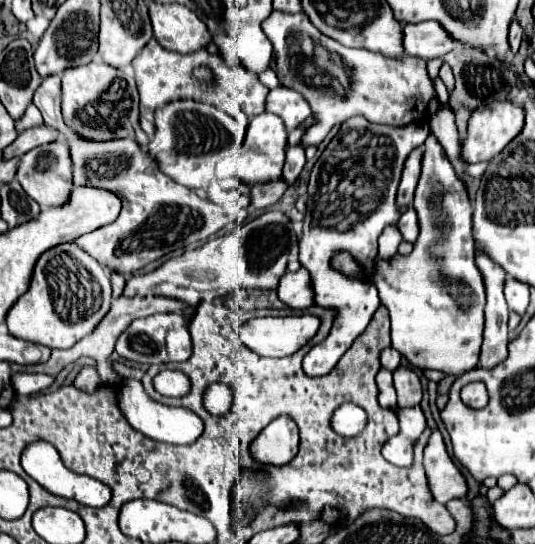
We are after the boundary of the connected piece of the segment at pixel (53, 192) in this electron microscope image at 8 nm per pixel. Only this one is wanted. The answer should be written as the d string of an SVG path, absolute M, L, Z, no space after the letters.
M58 140L54 144L44 144L44 146L38 146L38 148L26 152L20 158L16 178L22 184L22 188L26 190L26 194L40 204L40 208L64 206L66 198L70 198L70 192L74 186L72 184L72 162L70 162L68 144L64 140Z

